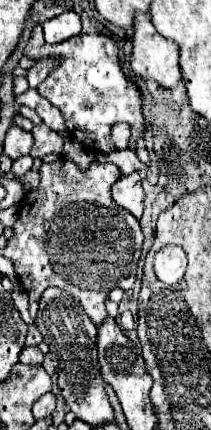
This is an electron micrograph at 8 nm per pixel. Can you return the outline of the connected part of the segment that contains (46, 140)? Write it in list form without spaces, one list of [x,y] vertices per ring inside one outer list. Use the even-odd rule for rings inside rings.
[[[45,124],[35,126],[31,132],[35,138],[35,144],[31,150],[33,158],[43,158],[47,154],[61,154],[63,152],[63,138],[57,132],[53,132],[51,128],[47,128]]]

